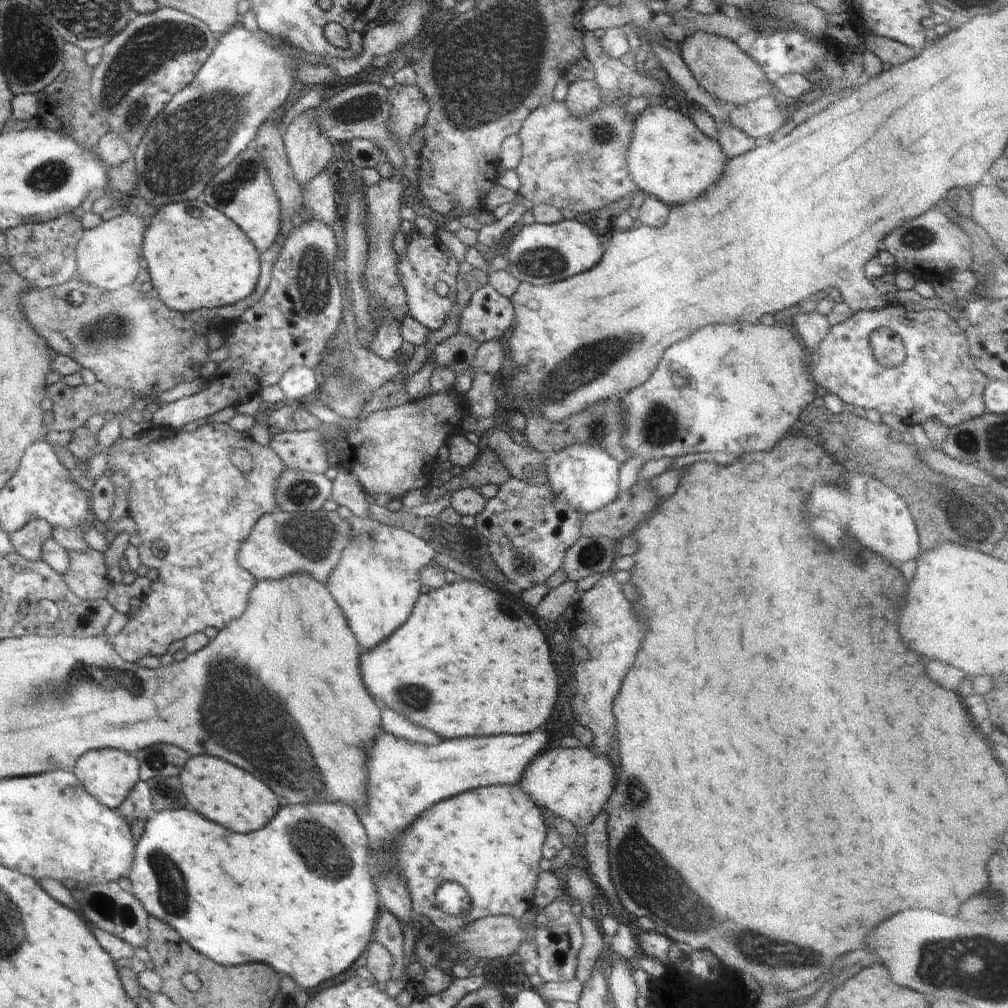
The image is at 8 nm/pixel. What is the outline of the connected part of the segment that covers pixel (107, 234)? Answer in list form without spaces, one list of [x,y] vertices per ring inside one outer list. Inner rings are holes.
[[[129,209],[122,216],[112,218],[108,222],[102,222],[96,228],[84,231],[82,240],[77,246],[77,272],[78,280],[84,283],[92,284],[95,288],[100,288],[102,291],[118,291],[120,288],[133,285],[137,281],[136,274],[140,270],[140,250],[142,249],[142,236],[146,230],[142,230],[142,218],[140,218],[141,209]]]

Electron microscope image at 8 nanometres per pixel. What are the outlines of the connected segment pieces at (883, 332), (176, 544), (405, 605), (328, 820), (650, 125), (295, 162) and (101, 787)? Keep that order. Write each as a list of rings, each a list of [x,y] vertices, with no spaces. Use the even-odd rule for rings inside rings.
[[[888,327],[874,330],[870,338],[874,359],[885,368],[895,368],[904,363],[903,344],[902,338]]]
[[[201,422],[192,427],[182,428],[179,430],[171,430],[169,427],[155,427],[153,425],[138,438],[132,440],[127,440],[125,438],[120,438],[118,442],[120,445],[117,450],[111,454],[108,459],[108,468],[111,468],[112,471],[122,469],[124,474],[130,481],[130,492],[128,492],[128,517],[133,518],[136,523],[136,530],[138,535],[140,535],[140,544],[138,548],[138,556],[140,557],[140,563],[146,566],[148,569],[154,569],[158,572],[158,578],[150,584],[148,588],[148,593],[144,593],[142,603],[140,608],[136,613],[129,613],[127,624],[124,624],[124,629],[121,632],[118,632],[118,635],[108,635],[106,632],[102,634],[104,638],[108,641],[110,645],[113,646],[114,650],[120,656],[126,656],[126,660],[130,662],[136,662],[138,658],[142,656],[148,656],[148,654],[154,654],[154,656],[162,656],[164,652],[167,652],[168,647],[176,640],[186,639],[190,634],[193,633],[204,633],[206,627],[216,628],[226,628],[226,624],[230,624],[234,618],[242,616],[244,610],[246,610],[246,602],[248,602],[248,594],[250,590],[254,588],[257,584],[257,581],[254,580],[254,576],[247,572],[242,566],[239,566],[237,555],[240,546],[244,543],[244,540],[247,540],[247,537],[250,535],[252,528],[256,525],[256,522],[266,514],[274,513],[275,511],[280,511],[278,502],[277,502],[277,487],[279,477],[288,469],[284,462],[281,462],[281,459],[276,455],[276,452],[268,445],[261,446],[258,442],[250,439],[246,434],[239,434],[232,427],[225,425],[224,423],[208,423]],[[242,448],[245,452],[250,453],[252,457],[252,469],[250,472],[241,472],[232,464],[230,460],[230,455],[232,450]],[[154,540],[164,540],[166,546],[168,547],[168,554],[164,558],[156,558],[152,555],[150,546]]]
[[[370,518],[351,519],[351,540],[330,574],[328,590],[352,634],[356,634],[360,650],[374,648],[408,620],[422,586],[418,580],[420,570],[433,564],[434,557],[430,543],[412,532]]]
[[[318,802],[308,806],[284,806],[262,830],[250,834],[234,834],[190,810],[166,810],[154,813],[147,820],[144,833],[137,843],[134,868],[127,878],[132,884],[131,894],[138,898],[148,915],[166,922],[178,935],[204,956],[220,964],[264,962],[270,968],[294,978],[304,991],[314,990],[319,984],[346,972],[367,949],[373,939],[373,929],[378,919],[379,898],[369,870],[369,841],[362,824],[352,808],[334,802]]]
[[[668,103],[651,105],[635,120],[634,132],[627,149],[627,170],[639,191],[653,195],[666,204],[686,204],[714,188],[724,176],[728,156],[714,137],[705,136],[678,108]]]
[[[309,111],[300,113],[286,128],[285,152],[296,181],[303,188],[331,162],[333,144],[319,128]]]
[[[94,750],[86,752],[82,760],[78,760],[75,774],[81,780],[81,784],[101,804],[110,809],[118,809],[138,784],[138,760],[132,754],[120,752],[120,750]]]

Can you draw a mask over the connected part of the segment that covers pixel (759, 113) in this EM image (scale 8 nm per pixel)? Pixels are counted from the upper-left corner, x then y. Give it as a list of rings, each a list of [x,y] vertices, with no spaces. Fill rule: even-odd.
[[[773,94],[752,103],[728,107],[730,123],[751,138],[774,134],[788,120],[788,112],[778,108]]]

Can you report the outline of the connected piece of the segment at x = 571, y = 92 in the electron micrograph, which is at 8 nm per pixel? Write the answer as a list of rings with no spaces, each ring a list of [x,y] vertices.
[[[576,79],[568,86],[566,105],[576,115],[586,115],[601,106],[603,94],[594,81]]]

